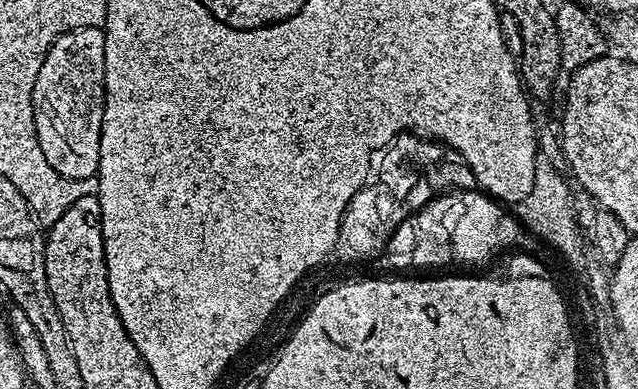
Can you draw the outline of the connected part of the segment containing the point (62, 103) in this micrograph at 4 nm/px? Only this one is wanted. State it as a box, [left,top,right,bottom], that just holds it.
[32,27,106,181]

